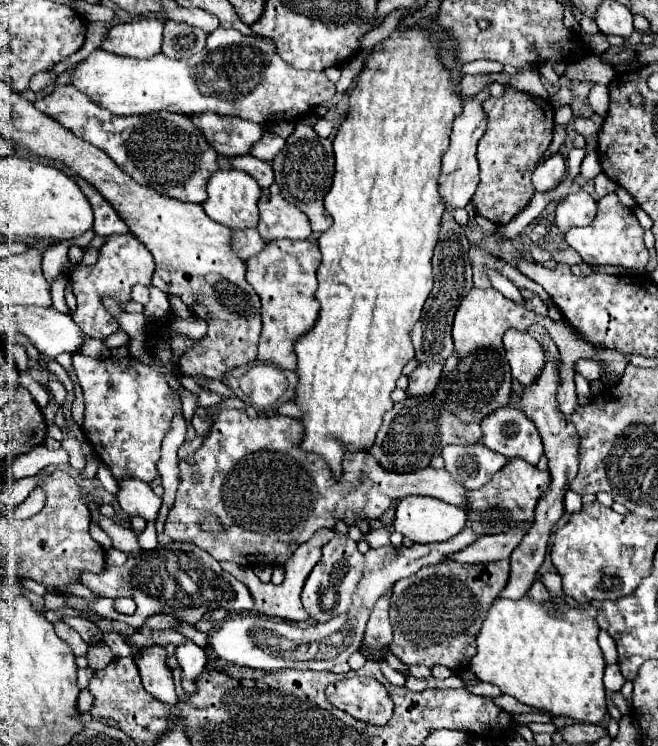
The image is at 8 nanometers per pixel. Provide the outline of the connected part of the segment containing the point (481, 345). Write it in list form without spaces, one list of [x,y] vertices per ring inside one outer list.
[[[472,288],[456,310],[452,326],[454,352],[446,360],[436,388],[436,396],[440,396],[444,406],[456,410],[456,416],[468,422],[472,422],[472,418],[482,420],[506,406],[510,400],[510,366],[504,354],[502,336],[508,328],[526,330],[534,322],[536,314],[524,304],[508,300],[494,288]]]

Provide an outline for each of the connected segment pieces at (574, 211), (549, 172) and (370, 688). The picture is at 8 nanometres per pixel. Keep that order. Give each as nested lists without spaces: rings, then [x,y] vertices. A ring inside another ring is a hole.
[[[570,192],[564,200],[560,200],[556,208],[556,224],[560,232],[570,226],[588,226],[596,216],[596,200],[586,192]]]
[[[558,152],[550,156],[546,162],[542,162],[540,166],[536,166],[536,170],[532,172],[534,192],[554,190],[562,182],[564,174],[566,174],[566,162],[564,162],[564,156]]]
[[[352,676],[340,682],[332,682],[326,688],[326,698],[336,708],[368,724],[384,725],[393,714],[393,701],[386,688],[374,678]]]

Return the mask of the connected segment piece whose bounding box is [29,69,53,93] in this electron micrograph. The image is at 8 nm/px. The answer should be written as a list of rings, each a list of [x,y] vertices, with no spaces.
[[[52,69],[51,73],[49,71],[46,71],[35,74],[31,78],[29,83],[30,90],[32,90],[35,93],[40,92],[50,82],[52,75]]]

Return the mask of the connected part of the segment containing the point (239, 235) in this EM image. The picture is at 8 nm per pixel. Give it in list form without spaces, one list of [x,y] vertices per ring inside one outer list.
[[[246,228],[246,230],[232,230],[234,236],[234,250],[240,254],[240,258],[248,260],[250,256],[256,256],[264,246],[266,240],[260,236],[258,228]]]

